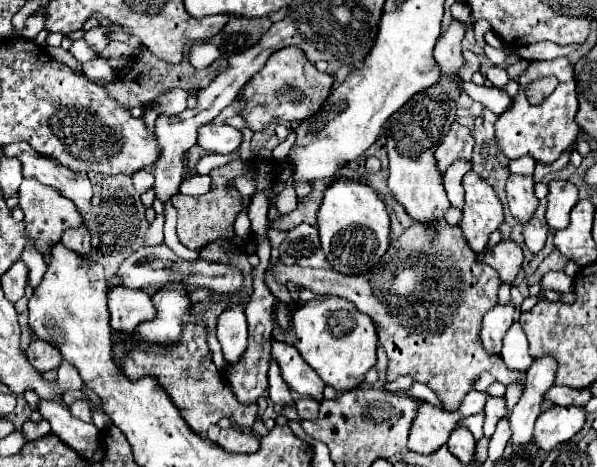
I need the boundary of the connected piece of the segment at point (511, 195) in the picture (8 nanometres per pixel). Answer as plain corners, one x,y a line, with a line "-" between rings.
510,174
506,184
506,196
510,214
520,222
528,224
538,208
538,198
534,196
534,180
532,176
514,176

